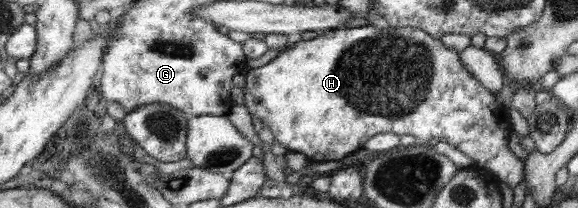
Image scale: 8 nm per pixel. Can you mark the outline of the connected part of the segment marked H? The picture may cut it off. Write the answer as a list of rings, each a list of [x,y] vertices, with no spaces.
[[[373,25],[358,26],[352,28],[337,28],[328,29],[319,32],[318,36],[303,40],[288,46],[286,50],[280,52],[274,59],[266,65],[260,67],[249,67],[245,73],[244,106],[254,118],[262,120],[264,126],[268,126],[274,134],[276,141],[285,147],[288,151],[299,152],[308,156],[310,161],[316,163],[330,162],[330,160],[342,160],[346,156],[357,152],[365,146],[365,143],[374,136],[382,135],[383,133],[396,134],[402,137],[403,135],[412,135],[419,143],[427,143],[433,138],[437,138],[442,142],[452,144],[458,150],[467,154],[478,167],[488,169],[497,179],[505,182],[510,188],[514,188],[525,176],[525,161],[519,159],[510,151],[508,142],[513,131],[513,125],[509,115],[509,111],[504,107],[500,108],[492,91],[482,86],[466,67],[460,62],[459,52],[456,48],[448,49],[442,45],[441,39],[430,36],[425,29],[400,27],[400,28],[377,28]]]

